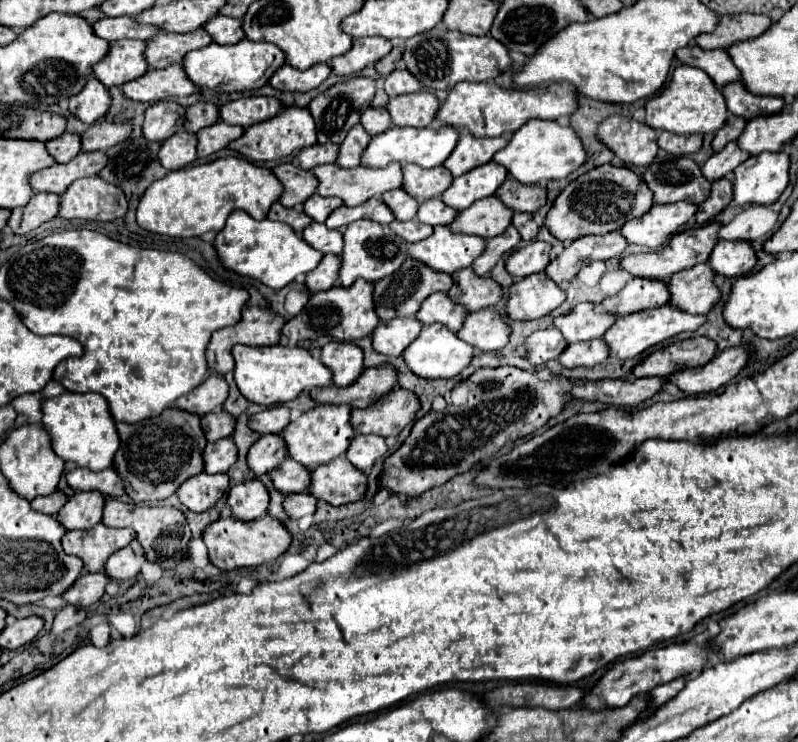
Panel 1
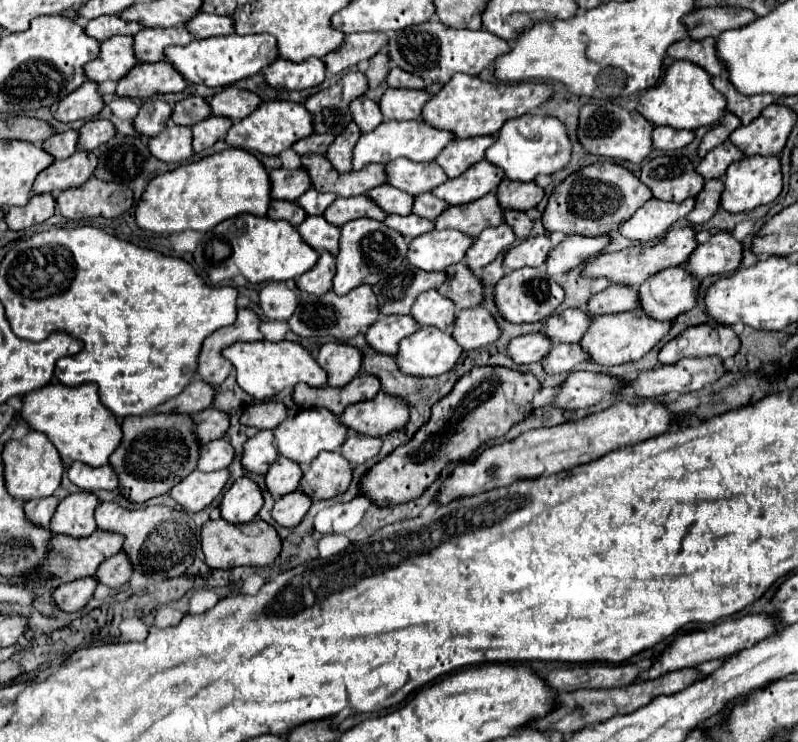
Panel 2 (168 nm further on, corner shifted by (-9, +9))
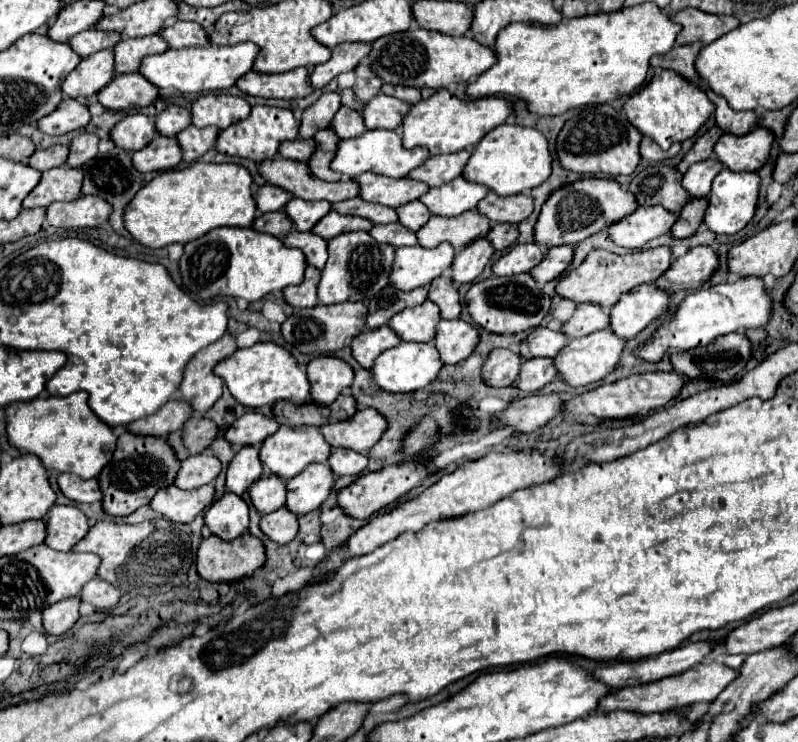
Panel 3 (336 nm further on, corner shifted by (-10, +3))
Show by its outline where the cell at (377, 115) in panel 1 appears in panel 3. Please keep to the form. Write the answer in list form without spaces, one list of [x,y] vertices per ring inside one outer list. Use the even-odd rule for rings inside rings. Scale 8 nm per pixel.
[[[340,107],[336,117],[332,119],[330,129],[340,137],[340,139],[350,139],[350,137],[358,137],[366,131],[366,125],[360,117],[358,111],[348,109],[348,107]]]

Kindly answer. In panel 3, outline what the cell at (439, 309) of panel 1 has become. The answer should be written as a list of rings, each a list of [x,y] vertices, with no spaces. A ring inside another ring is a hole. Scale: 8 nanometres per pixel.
[[[424,301],[416,307],[404,309],[390,319],[390,327],[402,341],[428,343],[434,339],[440,321],[440,309],[432,301]]]

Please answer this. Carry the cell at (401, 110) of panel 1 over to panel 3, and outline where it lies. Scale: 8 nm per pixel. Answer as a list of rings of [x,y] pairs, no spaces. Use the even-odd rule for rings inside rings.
[[[378,93],[372,101],[366,103],[366,109],[362,109],[362,119],[368,129],[398,129],[408,109],[410,105],[404,101]]]

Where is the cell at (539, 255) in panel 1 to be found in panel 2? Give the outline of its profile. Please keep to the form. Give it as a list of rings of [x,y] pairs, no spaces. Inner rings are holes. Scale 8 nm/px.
[[[537,235],[515,243],[507,255],[503,265],[511,271],[521,267],[541,267],[549,255],[549,235]]]

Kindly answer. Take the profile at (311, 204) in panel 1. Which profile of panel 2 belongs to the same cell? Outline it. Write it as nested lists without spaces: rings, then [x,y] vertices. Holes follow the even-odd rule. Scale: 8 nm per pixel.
[[[309,189],[307,193],[303,193],[297,203],[307,211],[307,215],[323,215],[325,209],[337,199],[337,195],[331,193],[319,193],[315,189]]]

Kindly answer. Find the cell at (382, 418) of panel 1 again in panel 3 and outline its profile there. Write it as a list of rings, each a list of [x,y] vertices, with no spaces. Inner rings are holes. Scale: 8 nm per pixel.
[[[358,409],[346,421],[320,427],[320,433],[332,449],[344,447],[358,453],[368,453],[368,449],[382,437],[384,429],[386,419],[376,409]]]

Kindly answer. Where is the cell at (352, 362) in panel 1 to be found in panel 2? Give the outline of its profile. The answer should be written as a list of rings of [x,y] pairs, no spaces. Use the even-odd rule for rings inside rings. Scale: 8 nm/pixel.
[[[339,341],[325,343],[317,355],[319,365],[327,371],[329,377],[327,385],[331,387],[343,387],[351,379],[355,379],[361,367],[361,359],[363,355],[359,355],[355,347]]]

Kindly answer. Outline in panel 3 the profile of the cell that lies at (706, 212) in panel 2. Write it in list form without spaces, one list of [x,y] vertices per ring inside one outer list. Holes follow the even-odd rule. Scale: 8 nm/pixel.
[[[694,197],[694,199],[690,199],[684,205],[684,209],[680,211],[680,215],[676,219],[676,225],[672,225],[670,235],[676,237],[676,239],[684,239],[684,237],[694,235],[694,231],[700,227],[700,223],[704,219],[706,207],[708,207],[708,199],[706,197]]]

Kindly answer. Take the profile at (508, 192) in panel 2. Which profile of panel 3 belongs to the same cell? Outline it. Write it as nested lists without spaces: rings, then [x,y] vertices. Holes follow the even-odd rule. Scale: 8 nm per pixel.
[[[488,193],[478,205],[476,211],[490,221],[496,223],[512,223],[518,225],[524,221],[534,209],[534,201],[528,195],[518,193],[516,197],[496,197],[494,193]]]

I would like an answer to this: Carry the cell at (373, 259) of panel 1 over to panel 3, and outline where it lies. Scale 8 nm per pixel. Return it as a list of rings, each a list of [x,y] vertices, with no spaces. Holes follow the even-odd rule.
[[[352,231],[328,241],[328,261],[322,269],[318,283],[318,301],[322,305],[334,305],[344,301],[368,303],[382,287],[388,285],[388,277],[394,261],[394,247],[374,241],[366,231]]]

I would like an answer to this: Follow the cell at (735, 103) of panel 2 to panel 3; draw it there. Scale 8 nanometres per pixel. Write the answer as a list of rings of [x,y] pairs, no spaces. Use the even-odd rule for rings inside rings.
[[[706,91],[708,99],[716,105],[716,125],[724,129],[724,133],[732,135],[746,135],[756,127],[756,115],[754,111],[734,111],[730,105],[724,101],[724,97],[716,95],[714,91]]]

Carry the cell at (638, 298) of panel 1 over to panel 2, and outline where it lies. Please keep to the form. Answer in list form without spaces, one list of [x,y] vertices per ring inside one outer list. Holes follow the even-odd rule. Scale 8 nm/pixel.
[[[611,285],[605,291],[595,293],[587,305],[587,311],[593,317],[631,309],[639,309],[639,291],[633,287],[619,287],[619,285]]]

